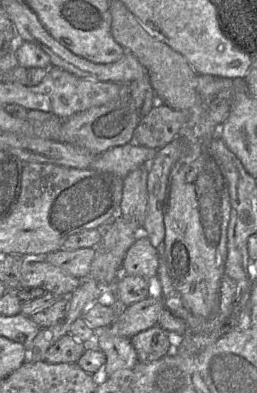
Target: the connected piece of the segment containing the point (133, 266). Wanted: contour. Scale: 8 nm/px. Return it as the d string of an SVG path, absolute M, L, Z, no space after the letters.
M140 233L124 257L121 274L150 279L157 277L158 266L159 257L157 249L145 235Z

